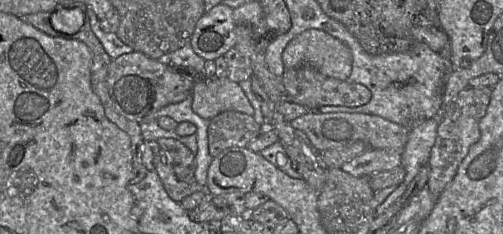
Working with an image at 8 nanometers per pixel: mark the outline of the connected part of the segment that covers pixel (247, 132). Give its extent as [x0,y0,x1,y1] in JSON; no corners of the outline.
[208,111,264,158]

